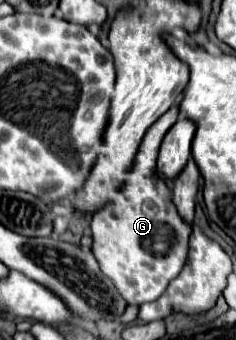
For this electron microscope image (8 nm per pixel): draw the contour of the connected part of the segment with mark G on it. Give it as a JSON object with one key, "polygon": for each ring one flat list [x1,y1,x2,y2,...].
{"polygon":[[176,100,172,108,144,134,136,160,132,162,128,176,124,176,124,192,120,192,118,200,108,202,108,208,100,208,90,226,94,236,92,252,98,258,102,272,116,284,128,304,156,300,166,290,168,282,180,274,188,258,192,226,180,220,176,206,172,204,172,192,156,172,160,142,180,116,176,104,180,104,180,100]]}

